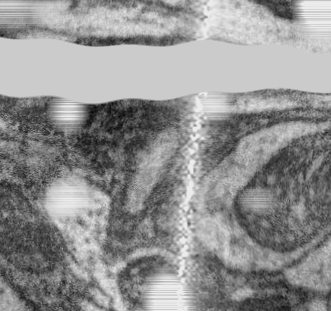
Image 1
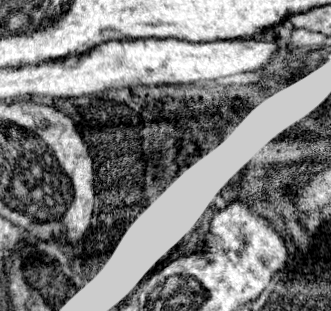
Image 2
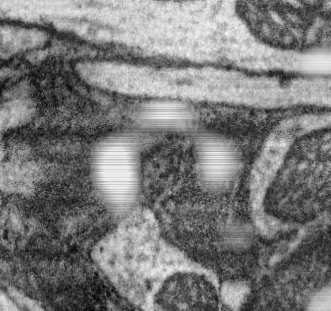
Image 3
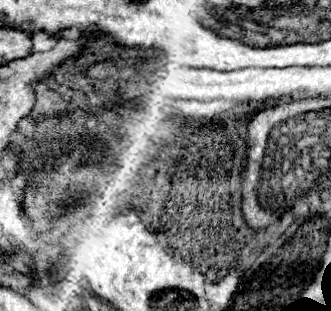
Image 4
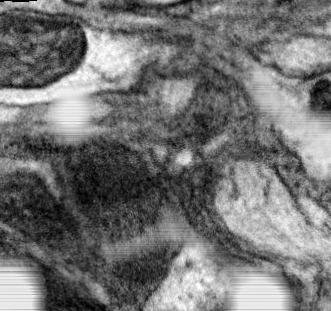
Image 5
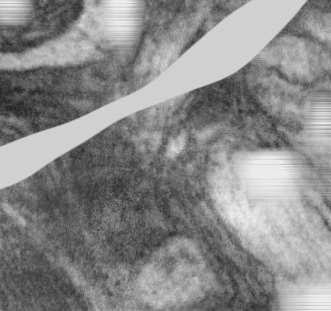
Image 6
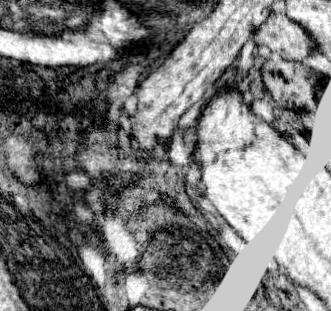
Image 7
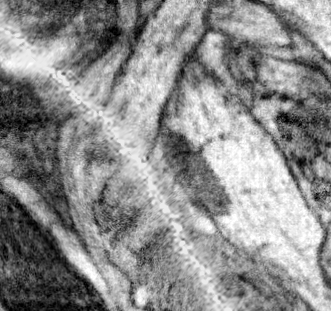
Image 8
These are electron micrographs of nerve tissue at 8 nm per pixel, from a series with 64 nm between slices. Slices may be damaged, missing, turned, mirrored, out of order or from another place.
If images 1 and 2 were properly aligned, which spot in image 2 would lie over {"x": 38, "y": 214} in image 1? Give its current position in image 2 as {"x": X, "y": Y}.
{"x": 298, "y": 261}

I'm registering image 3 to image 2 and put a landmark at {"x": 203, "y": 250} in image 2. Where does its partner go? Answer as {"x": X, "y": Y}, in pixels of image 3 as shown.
{"x": 159, "y": 249}

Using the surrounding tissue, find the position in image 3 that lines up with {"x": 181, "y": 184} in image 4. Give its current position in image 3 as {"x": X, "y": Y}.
{"x": 194, "y": 182}

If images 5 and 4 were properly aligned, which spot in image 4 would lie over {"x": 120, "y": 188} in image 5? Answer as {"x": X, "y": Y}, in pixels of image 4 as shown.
{"x": 212, "y": 169}

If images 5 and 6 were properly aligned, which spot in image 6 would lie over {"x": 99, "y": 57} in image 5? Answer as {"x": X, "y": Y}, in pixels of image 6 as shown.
{"x": 97, "y": 24}

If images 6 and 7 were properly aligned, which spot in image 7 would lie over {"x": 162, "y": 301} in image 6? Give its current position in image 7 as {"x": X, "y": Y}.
{"x": 166, "y": 280}

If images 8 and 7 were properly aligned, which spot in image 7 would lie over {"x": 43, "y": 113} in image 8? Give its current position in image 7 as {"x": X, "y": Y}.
{"x": 51, "y": 95}

